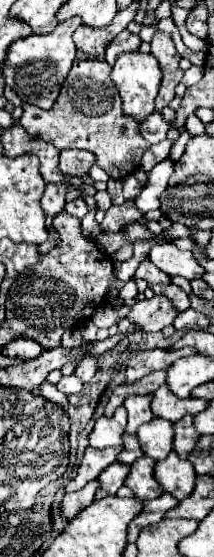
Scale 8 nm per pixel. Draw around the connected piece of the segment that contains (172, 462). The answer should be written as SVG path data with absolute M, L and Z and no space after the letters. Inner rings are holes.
M173 450L165 460L155 466L155 480L163 486L165 492L177 496L177 500L187 498L195 488L195 470L189 460L181 460Z

